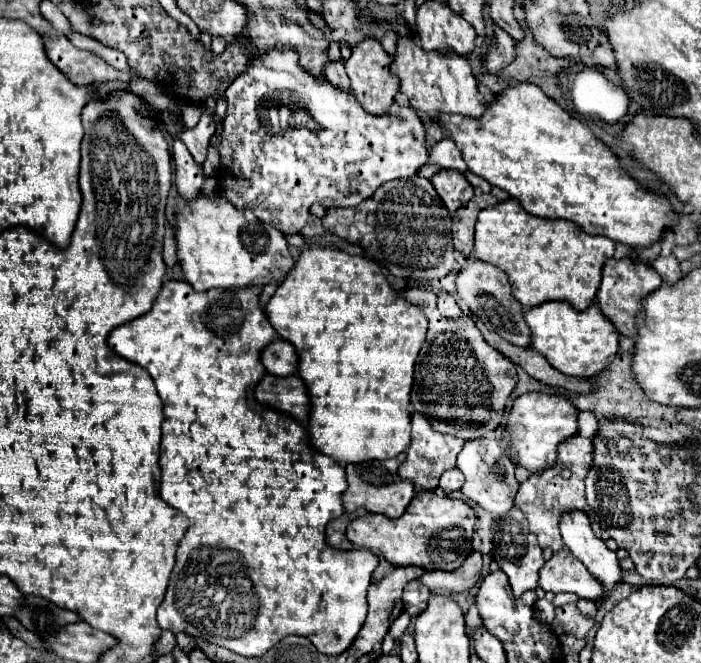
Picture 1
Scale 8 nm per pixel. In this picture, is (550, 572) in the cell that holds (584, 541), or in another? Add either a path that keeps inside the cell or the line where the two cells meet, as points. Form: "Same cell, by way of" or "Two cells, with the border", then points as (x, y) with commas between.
Two cells, with the border (565, 547), (568, 547), (569, 551), (584, 564), (588, 572), (591, 572), (592, 576), (598, 579), (601, 591), (604, 591), (606, 598)

